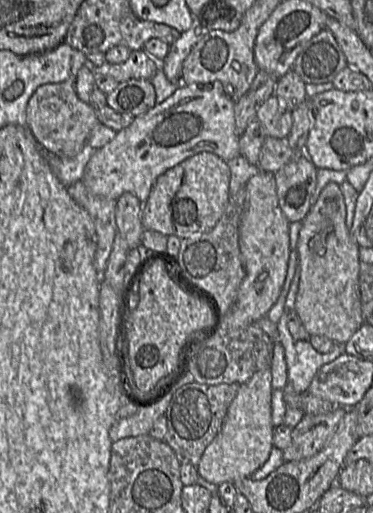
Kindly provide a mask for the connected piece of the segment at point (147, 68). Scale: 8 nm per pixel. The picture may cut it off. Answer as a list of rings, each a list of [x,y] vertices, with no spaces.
[[[133,50],[128,59],[120,64],[105,62],[95,67],[95,74],[109,75],[119,83],[130,79],[151,79],[160,68],[160,63],[146,51]]]

